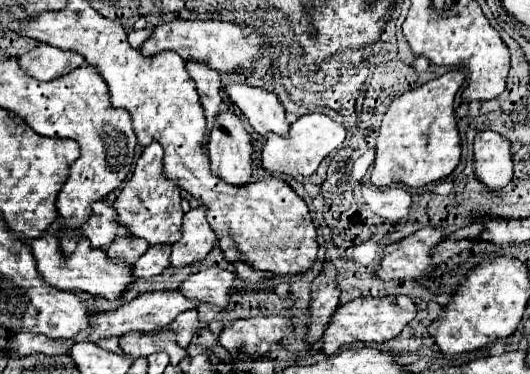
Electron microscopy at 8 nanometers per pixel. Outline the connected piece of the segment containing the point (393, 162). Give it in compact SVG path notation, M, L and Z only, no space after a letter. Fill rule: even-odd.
M451 70L391 102L377 138L377 158L371 172L371 182L375 186L385 188L405 184L411 188L421 188L449 176L457 168L461 160L461 138L453 102L463 82L465 72Z

